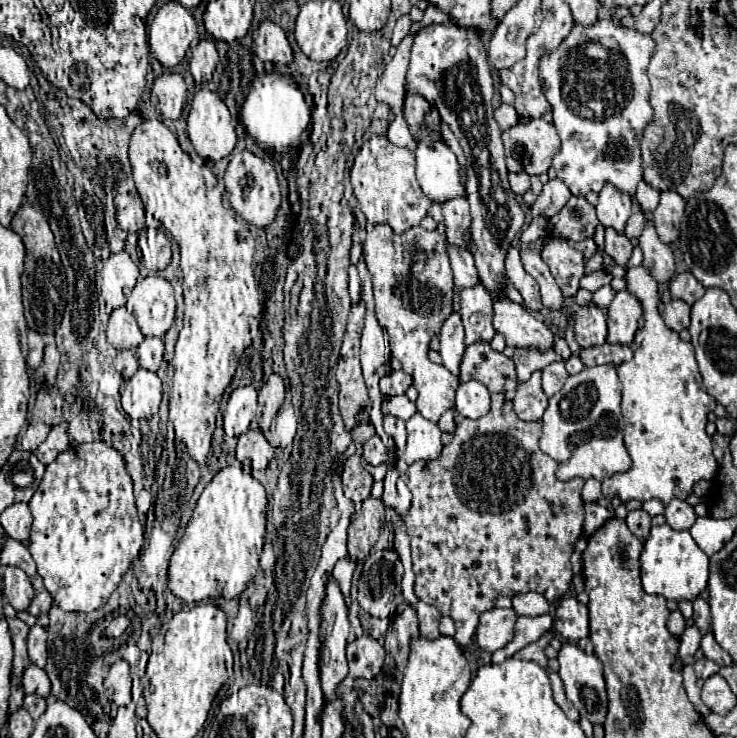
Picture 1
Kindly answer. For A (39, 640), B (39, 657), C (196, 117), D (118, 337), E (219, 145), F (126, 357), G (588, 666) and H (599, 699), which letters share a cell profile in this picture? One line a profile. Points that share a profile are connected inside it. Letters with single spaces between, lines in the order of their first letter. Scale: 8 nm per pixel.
A B
C E
D
F
G H

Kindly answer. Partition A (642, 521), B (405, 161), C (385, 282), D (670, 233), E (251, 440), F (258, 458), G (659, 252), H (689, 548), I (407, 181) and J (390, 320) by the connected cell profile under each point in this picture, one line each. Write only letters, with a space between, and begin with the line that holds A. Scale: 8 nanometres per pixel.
A
B I
C J
D
E F
G
H

